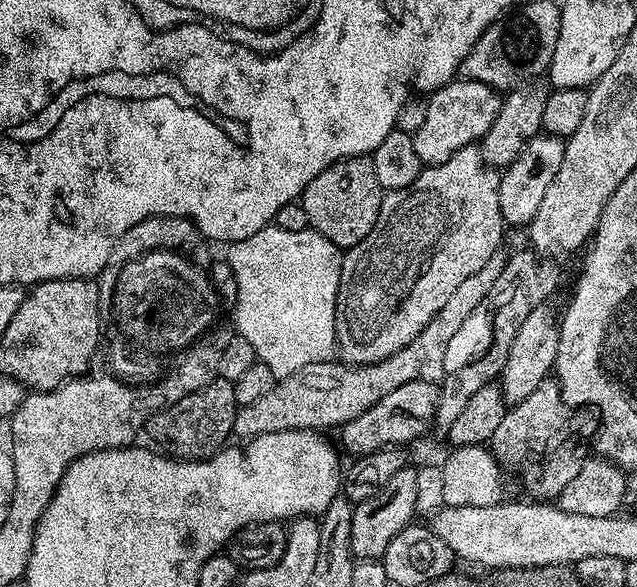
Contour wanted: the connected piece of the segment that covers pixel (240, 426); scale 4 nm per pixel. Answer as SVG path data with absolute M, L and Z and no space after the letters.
M505 254L493 255L478 272L472 273L472 277L460 281L460 286L453 291L452 297L448 297L448 305L444 305L444 309L440 309L440 313L436 313L436 317L432 317L432 321L428 321L428 325L424 325L424 329L420 329L418 336L412 341L408 341L408 345L404 345L404 349L392 353L392 357L384 357L375 363L358 366L350 366L349 363L343 361L327 361L316 365L304 365L300 369L296 369L296 373L281 376L265 397L259 397L258 400L252 401L252 405L239 407L234 422L234 435L237 438L240 437L239 440L249 441L264 433L321 432L326 429L322 427L341 429L348 421L360 417L360 413L364 413L364 409L372 409L372 405L376 405L376 401L380 401L380 397L388 397L388 393L392 393L392 389L400 389L400 385L408 385L408 381L423 379L429 383L437 384L448 371L446 354L450 351L450 342L461 333L462 326L473 317L474 310L481 303L487 302L491 289L496 285L496 277L500 277L500 273L504 273L506 260Z

